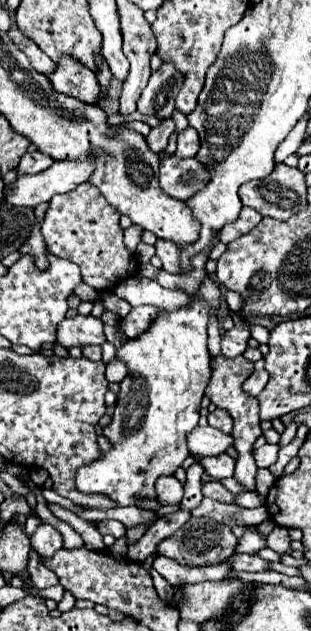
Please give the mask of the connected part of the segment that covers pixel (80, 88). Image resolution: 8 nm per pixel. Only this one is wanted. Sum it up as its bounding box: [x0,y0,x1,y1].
[49,56,99,102]

